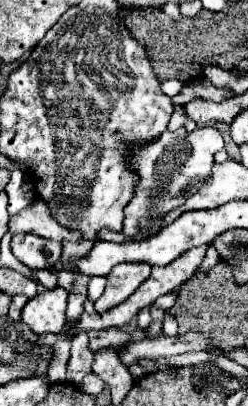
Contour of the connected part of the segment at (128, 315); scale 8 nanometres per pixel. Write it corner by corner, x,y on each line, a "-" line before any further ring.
203,244
203,246
197,246
197,248
191,248
191,250
187,250
187,252
183,252
177,260
173,260
171,264
167,264
167,266
153,266
153,270
151,270
151,276
139,286
139,290
129,298
129,300
125,300
125,304
119,304
117,308
113,308
113,312
103,312
103,314
95,314
95,316
89,316
87,312
85,312
85,316
81,316
81,320
77,322
77,328
73,328
73,334
77,334
77,332
83,332
83,330
105,330
105,328
123,328
123,326
127,326
133,318
137,318
137,314
145,308
145,306
151,306
159,296
165,296
167,292
173,292
173,290
177,290
183,282
187,282
189,278
193,278
193,274
197,272
197,268
201,266
201,262
203,262
203,258
205,258
205,252
207,252
207,244

